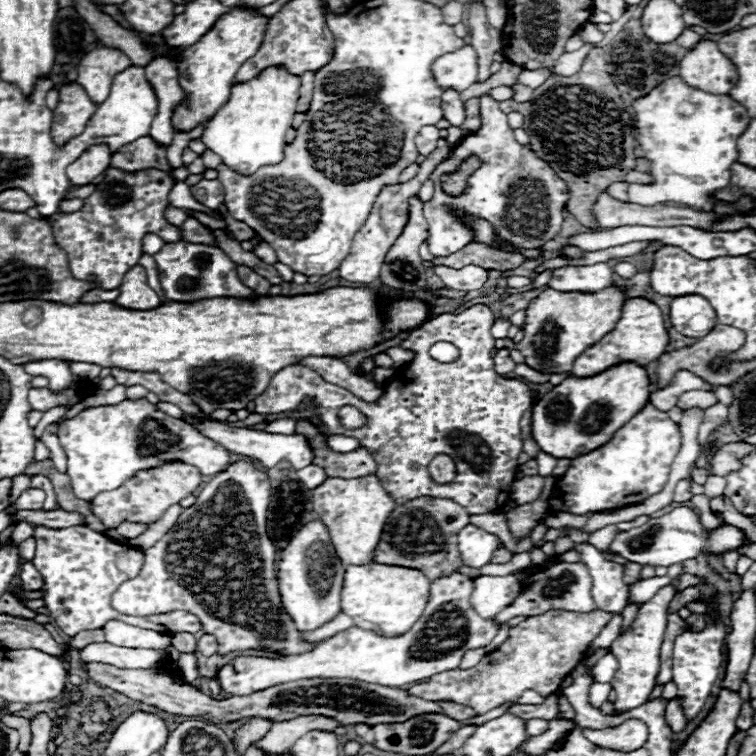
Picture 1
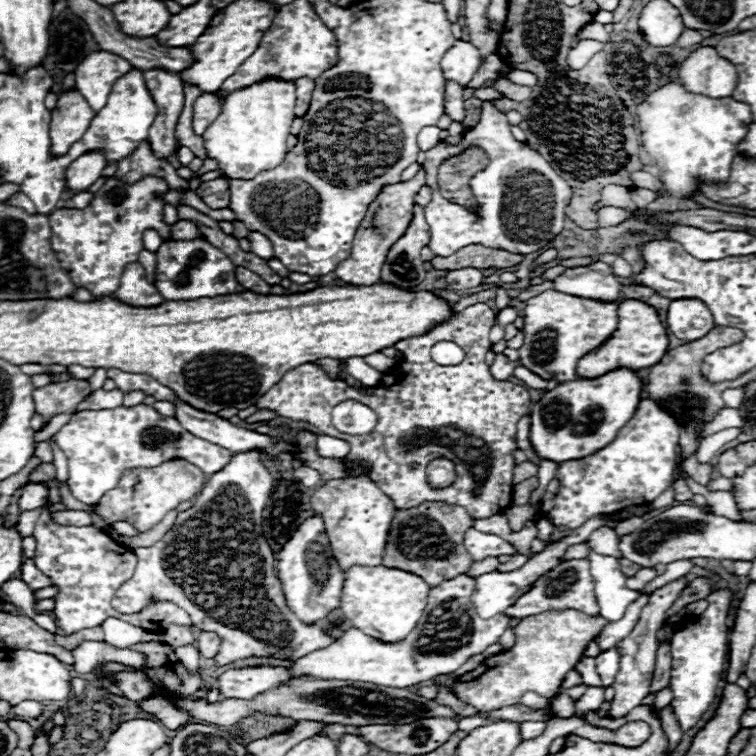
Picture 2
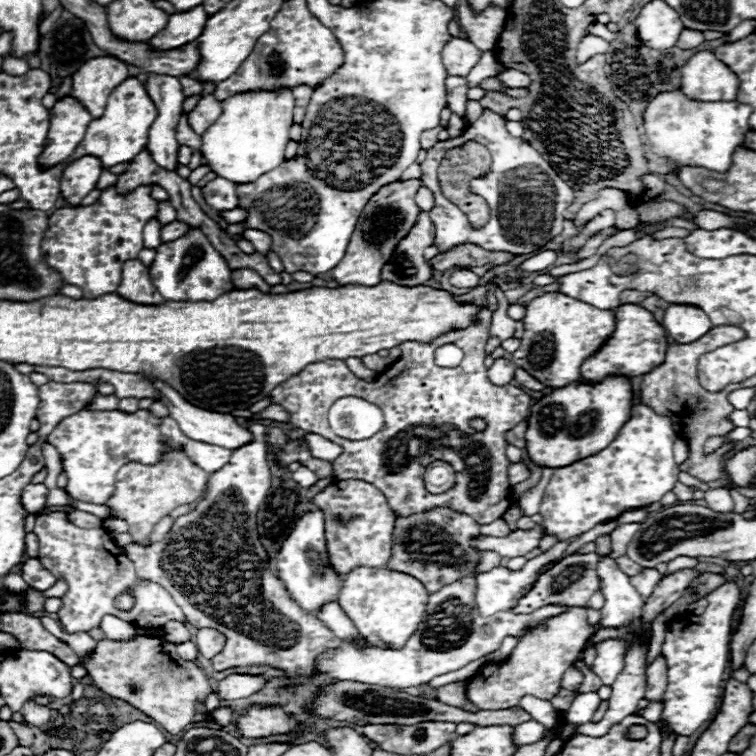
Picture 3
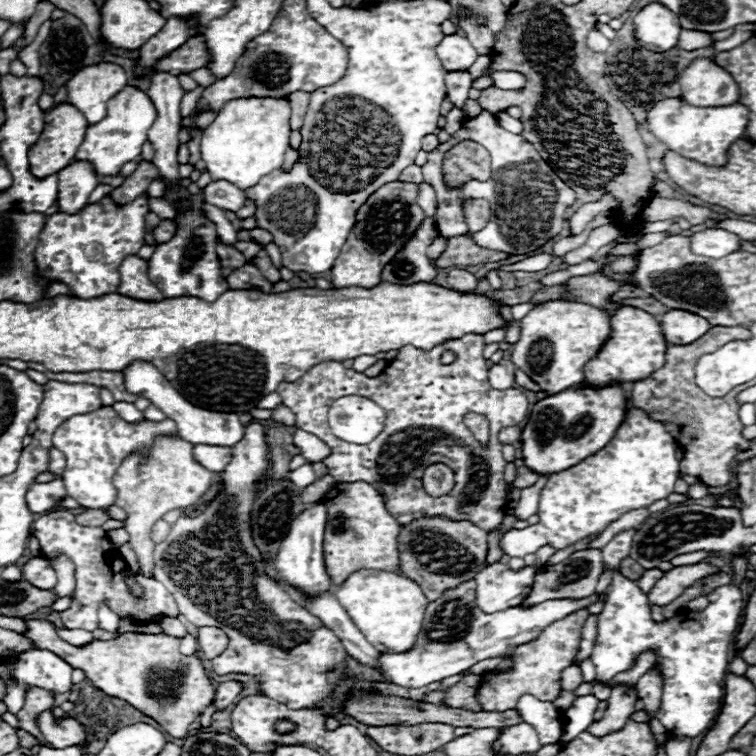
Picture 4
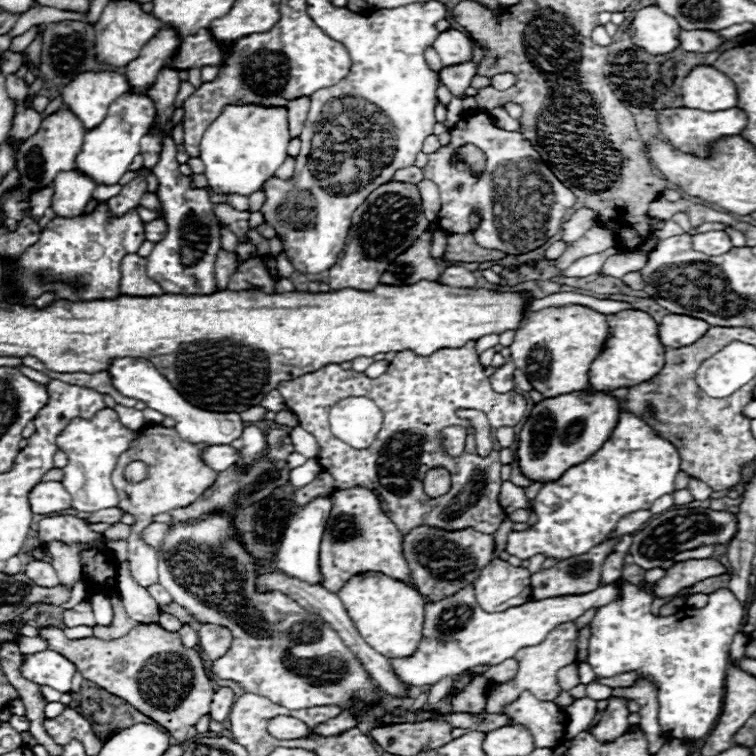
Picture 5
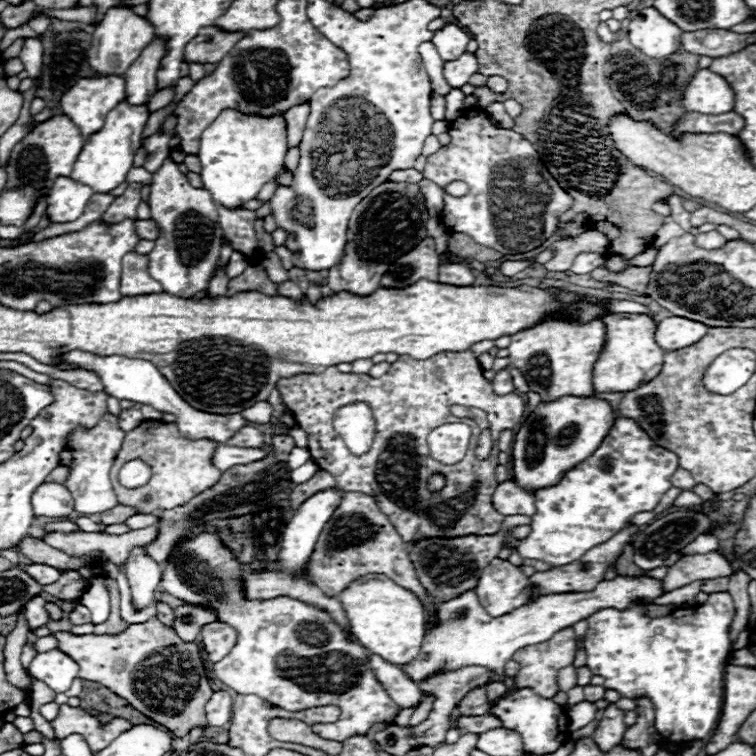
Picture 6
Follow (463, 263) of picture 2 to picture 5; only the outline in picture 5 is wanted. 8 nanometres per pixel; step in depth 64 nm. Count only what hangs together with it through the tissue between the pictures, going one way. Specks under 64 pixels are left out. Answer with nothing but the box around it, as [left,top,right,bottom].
[444,234,506,262]

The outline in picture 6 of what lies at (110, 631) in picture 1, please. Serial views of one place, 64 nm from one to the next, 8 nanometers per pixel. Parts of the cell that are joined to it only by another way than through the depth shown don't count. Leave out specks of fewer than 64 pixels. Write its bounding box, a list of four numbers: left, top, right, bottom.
[82,576,110,624]

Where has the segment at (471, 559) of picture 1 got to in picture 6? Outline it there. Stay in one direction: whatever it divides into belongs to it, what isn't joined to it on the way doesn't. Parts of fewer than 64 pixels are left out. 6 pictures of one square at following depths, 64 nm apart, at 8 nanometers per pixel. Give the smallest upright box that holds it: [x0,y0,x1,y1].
[510,418,679,568]

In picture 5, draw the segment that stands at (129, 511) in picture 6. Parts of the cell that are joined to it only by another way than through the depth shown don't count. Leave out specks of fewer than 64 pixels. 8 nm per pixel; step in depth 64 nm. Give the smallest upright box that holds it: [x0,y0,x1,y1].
[90,508,126,524]

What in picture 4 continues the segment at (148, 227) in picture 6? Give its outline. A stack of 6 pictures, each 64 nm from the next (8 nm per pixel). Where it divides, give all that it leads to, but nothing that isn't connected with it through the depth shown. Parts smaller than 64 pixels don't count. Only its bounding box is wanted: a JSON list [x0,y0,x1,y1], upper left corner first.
[154,220,176,244]

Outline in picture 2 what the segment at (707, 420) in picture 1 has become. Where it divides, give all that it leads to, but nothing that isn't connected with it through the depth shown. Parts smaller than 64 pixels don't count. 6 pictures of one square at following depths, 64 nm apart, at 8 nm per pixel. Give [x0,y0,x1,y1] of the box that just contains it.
[704,408,744,436]

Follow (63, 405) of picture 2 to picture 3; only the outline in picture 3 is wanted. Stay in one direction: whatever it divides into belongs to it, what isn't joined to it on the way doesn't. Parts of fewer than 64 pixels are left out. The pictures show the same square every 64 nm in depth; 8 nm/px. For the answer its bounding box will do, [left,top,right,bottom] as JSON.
[32,382,98,476]

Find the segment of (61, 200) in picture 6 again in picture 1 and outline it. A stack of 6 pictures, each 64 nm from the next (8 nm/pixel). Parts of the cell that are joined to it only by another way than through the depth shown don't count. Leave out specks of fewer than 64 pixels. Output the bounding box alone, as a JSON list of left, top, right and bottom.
[68,144,112,186]

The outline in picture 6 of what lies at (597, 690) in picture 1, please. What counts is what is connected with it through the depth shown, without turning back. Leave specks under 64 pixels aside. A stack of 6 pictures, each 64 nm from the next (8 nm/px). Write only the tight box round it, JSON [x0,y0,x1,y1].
[566,702,596,730]

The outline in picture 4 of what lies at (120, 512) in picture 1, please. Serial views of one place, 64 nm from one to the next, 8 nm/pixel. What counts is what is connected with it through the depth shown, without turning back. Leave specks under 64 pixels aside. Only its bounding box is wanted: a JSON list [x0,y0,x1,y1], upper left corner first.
[114,434,216,578]

